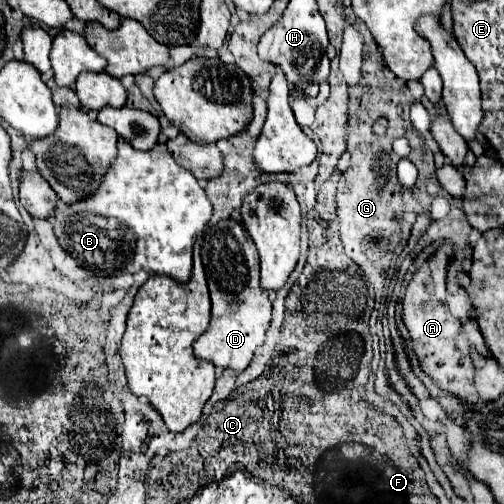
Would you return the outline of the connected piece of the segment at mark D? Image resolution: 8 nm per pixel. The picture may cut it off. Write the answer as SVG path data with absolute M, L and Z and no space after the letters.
M228 218L208 228L202 244L202 262L210 288L212 320L206 334L194 342L194 356L212 362L218 370L244 372L250 366L256 348L266 340L272 312L270 298L260 288L258 250L250 234L246 234L246 228Z

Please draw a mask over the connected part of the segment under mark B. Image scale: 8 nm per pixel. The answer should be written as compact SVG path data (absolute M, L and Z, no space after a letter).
M118 140L118 156L106 172L102 186L94 198L86 198L86 202L78 202L74 206L58 208L54 212L54 234L66 252L70 252L80 266L98 272L100 276L112 274L136 274L140 270L158 272L170 276L178 284L186 284L192 272L192 246L202 228L212 218L212 202L206 196L204 188L198 184L190 170L178 166L170 156L164 144L156 144L148 152L134 150L126 146L126 142Z

